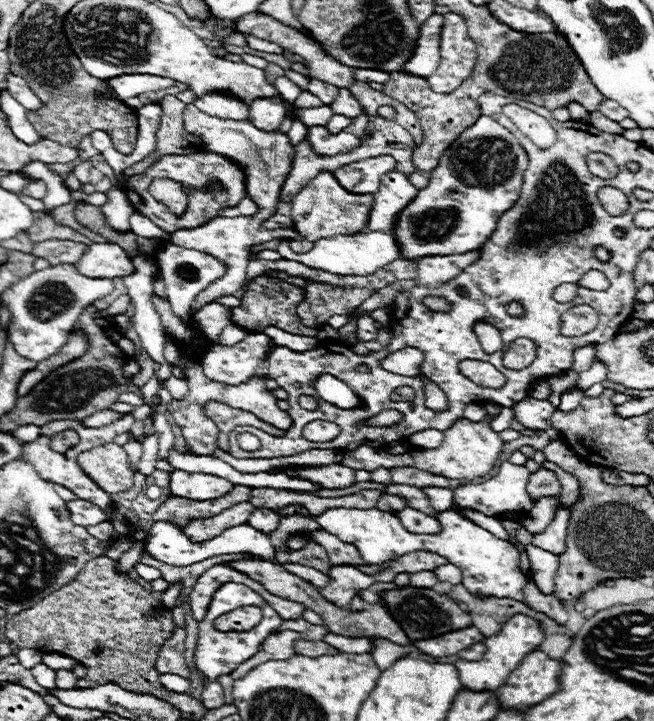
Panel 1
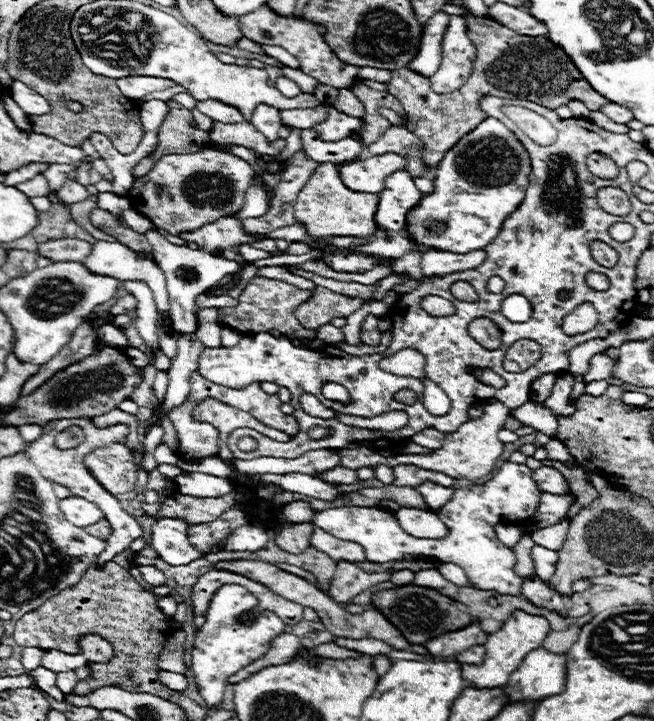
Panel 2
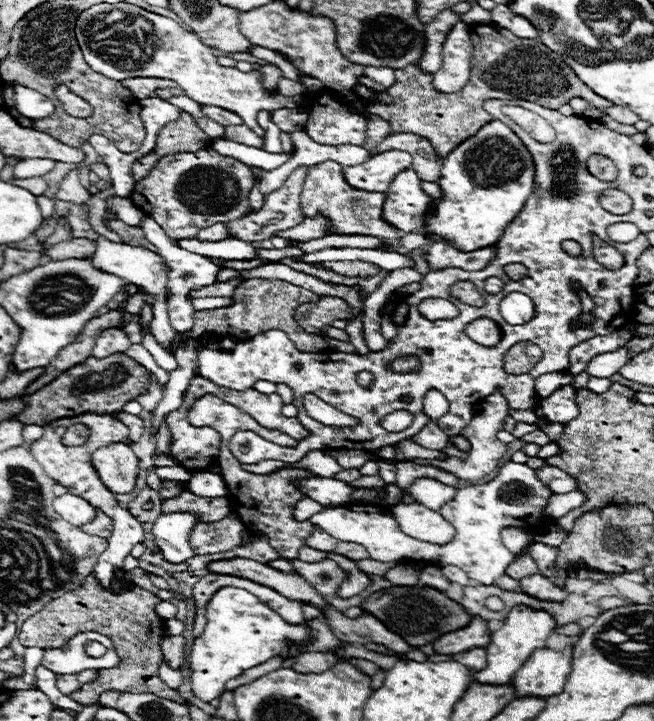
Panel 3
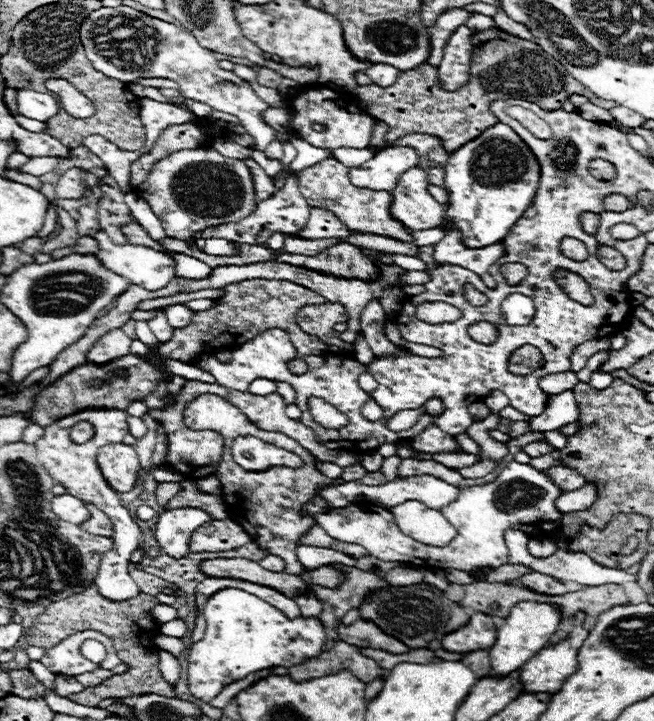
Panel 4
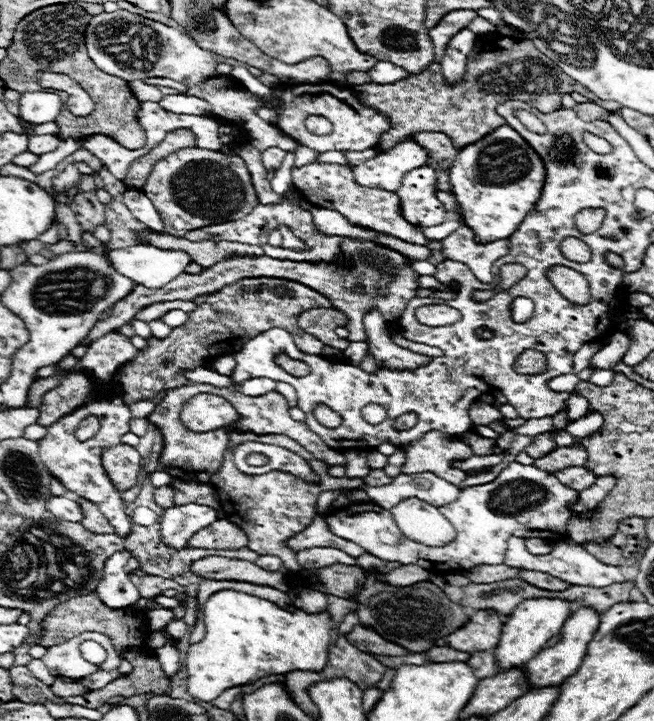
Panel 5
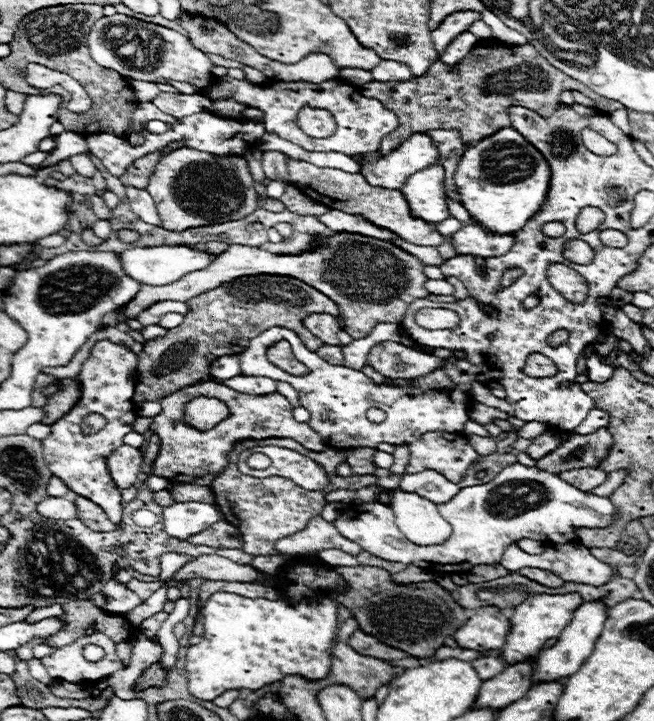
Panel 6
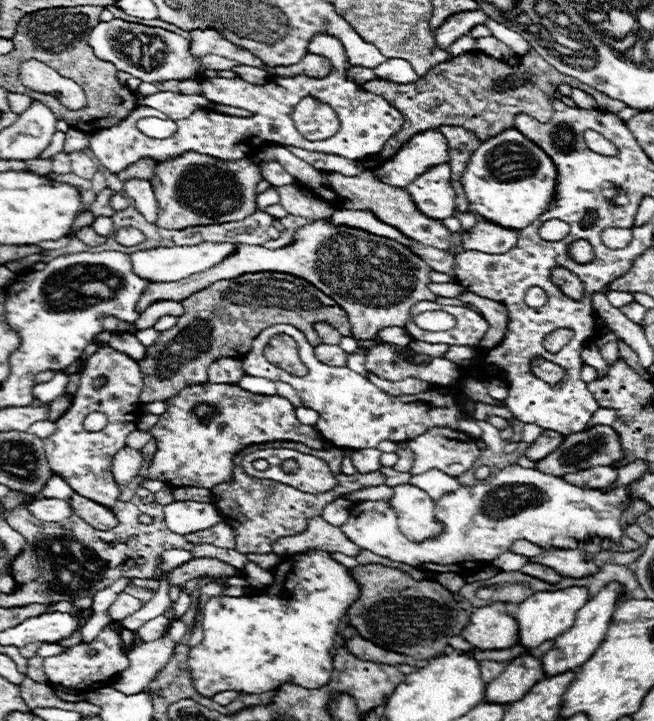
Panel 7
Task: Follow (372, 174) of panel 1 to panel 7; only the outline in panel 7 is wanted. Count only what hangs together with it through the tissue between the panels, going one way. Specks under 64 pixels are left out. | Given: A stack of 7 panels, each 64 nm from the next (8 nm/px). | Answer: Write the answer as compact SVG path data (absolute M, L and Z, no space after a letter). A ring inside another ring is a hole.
M426 130L414 134L390 160L382 162L378 168L378 176L382 182L392 186L408 186L418 176L434 168L436 164L448 162L448 142L444 134L436 130Z

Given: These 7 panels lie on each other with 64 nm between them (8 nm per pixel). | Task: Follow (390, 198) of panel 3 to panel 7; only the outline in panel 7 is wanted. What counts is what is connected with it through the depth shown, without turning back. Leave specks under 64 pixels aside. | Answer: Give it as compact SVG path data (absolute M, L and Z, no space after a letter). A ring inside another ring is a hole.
M450 164L430 168L422 178L414 180L406 188L422 214L436 220L454 216L456 192L450 184Z

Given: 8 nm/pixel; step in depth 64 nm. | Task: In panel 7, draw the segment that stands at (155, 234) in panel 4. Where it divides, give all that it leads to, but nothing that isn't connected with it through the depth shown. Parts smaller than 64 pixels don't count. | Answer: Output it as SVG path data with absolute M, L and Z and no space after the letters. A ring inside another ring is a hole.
M126 180L124 182L124 190L128 192L130 200L132 200L132 206L142 212L142 216L146 216L146 220L150 222L156 222L156 196L154 196L154 190L152 190L152 184L150 180Z

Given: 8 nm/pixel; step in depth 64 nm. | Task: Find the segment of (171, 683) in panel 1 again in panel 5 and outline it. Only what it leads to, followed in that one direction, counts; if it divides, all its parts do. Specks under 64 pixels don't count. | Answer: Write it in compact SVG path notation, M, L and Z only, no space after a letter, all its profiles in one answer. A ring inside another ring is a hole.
M166 626L160 630L160 634L166 638L166 644L156 650L156 658L158 658L158 662L162 664L164 672L166 672L168 676L174 676L174 674L178 672L178 668L180 668L180 652L178 652L178 648L174 646L174 638L166 632Z

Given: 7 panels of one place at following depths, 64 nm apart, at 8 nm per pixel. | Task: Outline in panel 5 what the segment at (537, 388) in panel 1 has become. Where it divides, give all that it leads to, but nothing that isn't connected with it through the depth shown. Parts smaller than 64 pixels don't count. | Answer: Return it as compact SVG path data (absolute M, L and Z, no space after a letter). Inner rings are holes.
M566 374L566 376L558 376L550 380L550 388L556 392L568 392L574 390L578 384L578 376L576 374Z

